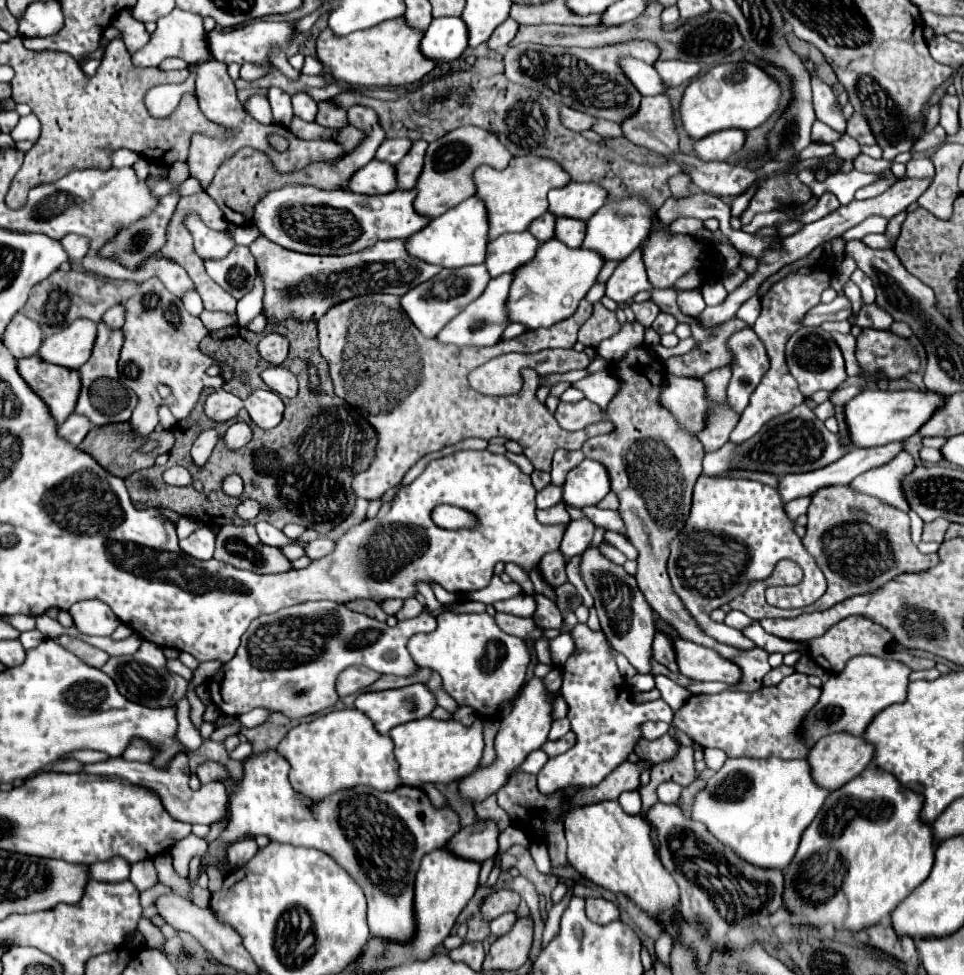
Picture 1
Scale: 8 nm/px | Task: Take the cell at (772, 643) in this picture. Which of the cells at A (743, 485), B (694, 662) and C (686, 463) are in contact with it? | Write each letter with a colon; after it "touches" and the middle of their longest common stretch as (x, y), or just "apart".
A: touches (748, 638)
B: apart
C: touches (762, 648)

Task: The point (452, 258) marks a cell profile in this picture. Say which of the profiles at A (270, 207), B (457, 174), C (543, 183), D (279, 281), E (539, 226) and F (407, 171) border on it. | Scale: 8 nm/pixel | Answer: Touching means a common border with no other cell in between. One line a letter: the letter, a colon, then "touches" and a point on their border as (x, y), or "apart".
A: touches (419, 230)
B: touches (453, 206)
C: touches (487, 214)
D: touches (420, 258)
E: apart
F: apart

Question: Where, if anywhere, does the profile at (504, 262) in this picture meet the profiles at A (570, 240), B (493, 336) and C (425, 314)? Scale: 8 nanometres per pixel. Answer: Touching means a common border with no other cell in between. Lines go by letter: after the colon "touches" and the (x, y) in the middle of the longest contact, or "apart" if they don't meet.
A: apart
B: touches (502, 274)
C: touches (487, 270)

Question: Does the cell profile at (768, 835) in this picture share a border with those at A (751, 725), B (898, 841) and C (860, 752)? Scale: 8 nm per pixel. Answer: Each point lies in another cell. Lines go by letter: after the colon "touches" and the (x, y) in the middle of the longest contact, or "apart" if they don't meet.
A: touches (766, 757)
B: touches (806, 828)
C: touches (813, 777)

